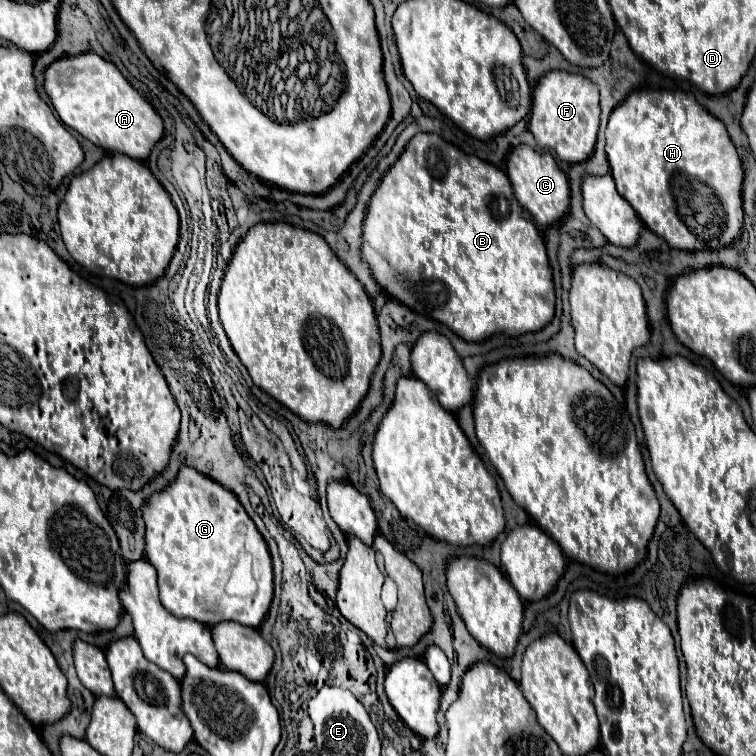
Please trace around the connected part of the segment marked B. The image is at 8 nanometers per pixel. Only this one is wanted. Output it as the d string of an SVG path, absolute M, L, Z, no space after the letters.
M416 134L410 144L404 148L402 156L390 166L386 176L380 180L378 188L374 190L374 196L370 198L370 204L366 208L366 218L364 218L364 236L362 236L362 260L368 264L376 284L384 294L390 298L398 300L400 304L406 304L412 312L418 312L426 318L438 320L444 326L448 326L452 332L456 332L460 338L468 342L480 342L492 334L508 334L508 336L518 336L526 332L536 332L542 330L552 318L554 318L554 284L552 284L552 272L548 266L548 256L544 248L544 240L534 228L532 220L528 218L526 210L518 204L512 192L512 184L500 168L494 164L488 164L476 156L464 154L460 148L454 144L446 142L438 134Z

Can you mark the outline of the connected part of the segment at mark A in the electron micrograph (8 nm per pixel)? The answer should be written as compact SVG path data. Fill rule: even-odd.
M94 52L54 60L44 72L44 92L50 96L54 110L66 126L108 152L146 160L154 144L164 134L162 118L154 108L138 94L136 88L130 86L112 62Z

